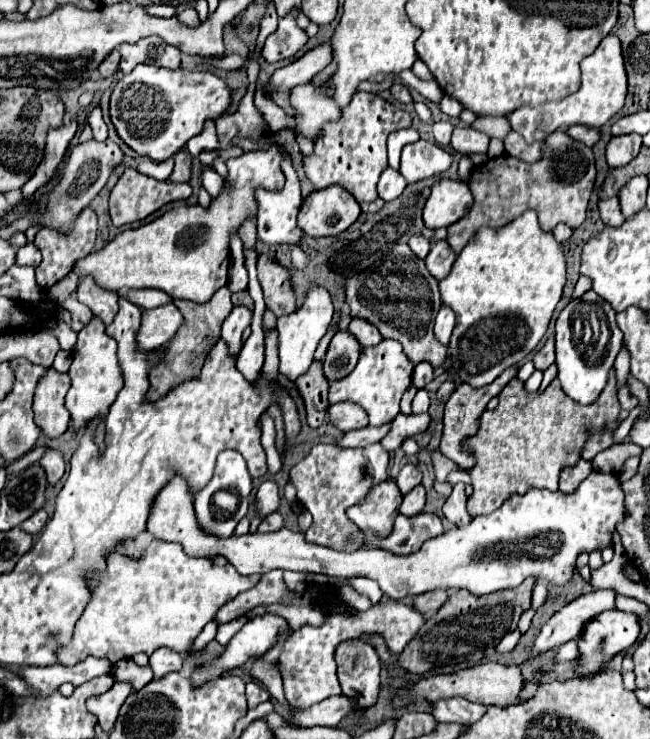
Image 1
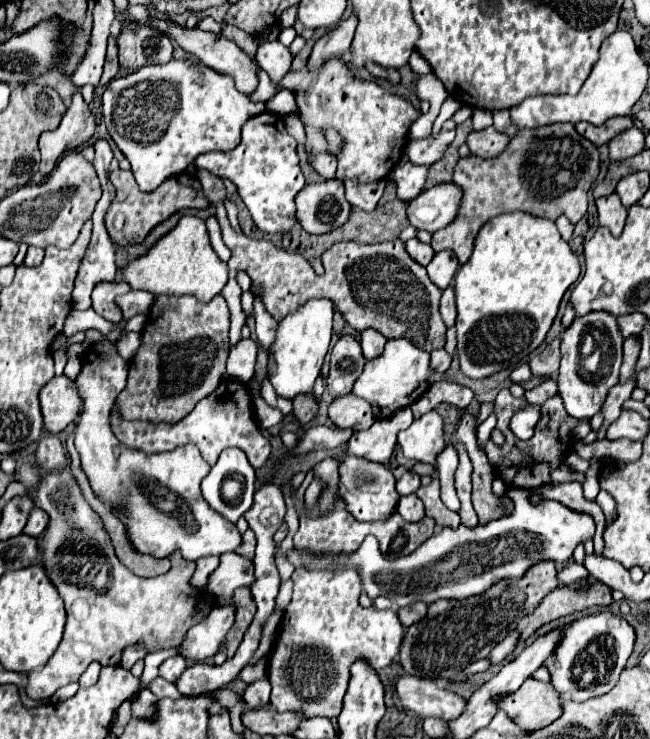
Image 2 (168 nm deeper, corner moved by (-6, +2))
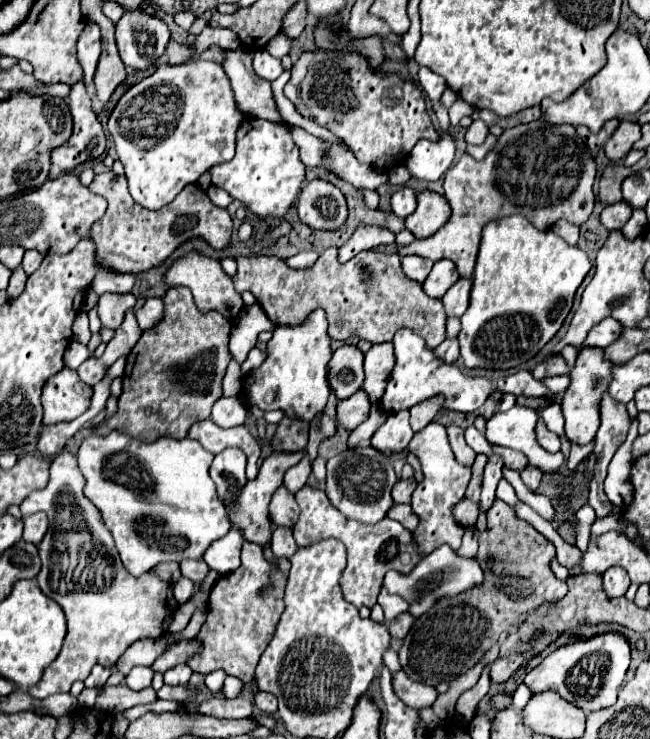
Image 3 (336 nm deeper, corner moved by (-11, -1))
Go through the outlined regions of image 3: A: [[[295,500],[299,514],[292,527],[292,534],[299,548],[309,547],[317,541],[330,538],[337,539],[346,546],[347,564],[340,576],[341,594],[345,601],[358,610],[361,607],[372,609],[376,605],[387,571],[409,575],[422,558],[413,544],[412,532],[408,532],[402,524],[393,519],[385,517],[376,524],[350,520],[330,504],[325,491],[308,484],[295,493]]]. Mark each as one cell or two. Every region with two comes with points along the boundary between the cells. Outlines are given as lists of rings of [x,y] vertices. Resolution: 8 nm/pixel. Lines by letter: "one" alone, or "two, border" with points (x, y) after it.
A: one

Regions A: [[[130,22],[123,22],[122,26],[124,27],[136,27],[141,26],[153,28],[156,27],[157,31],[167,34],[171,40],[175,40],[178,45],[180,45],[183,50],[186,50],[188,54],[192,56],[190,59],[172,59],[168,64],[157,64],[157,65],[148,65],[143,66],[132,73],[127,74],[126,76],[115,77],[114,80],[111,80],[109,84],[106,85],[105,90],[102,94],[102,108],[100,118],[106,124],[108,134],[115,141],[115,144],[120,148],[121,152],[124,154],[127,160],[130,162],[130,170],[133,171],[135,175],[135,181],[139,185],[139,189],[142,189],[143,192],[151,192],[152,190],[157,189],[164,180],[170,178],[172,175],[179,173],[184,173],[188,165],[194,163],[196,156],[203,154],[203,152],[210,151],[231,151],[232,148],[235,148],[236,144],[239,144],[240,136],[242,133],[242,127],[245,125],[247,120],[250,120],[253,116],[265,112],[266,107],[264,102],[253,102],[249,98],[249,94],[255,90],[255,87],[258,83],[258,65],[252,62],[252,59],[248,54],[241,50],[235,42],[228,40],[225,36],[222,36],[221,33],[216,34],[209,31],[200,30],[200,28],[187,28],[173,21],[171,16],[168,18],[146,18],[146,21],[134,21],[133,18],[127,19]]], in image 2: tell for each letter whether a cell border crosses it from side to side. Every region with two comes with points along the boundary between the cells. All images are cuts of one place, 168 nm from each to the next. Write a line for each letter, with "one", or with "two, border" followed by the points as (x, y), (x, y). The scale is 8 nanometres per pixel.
A: two, border (192, 58), (194, 57), (219, 72), (227, 73), (233, 80), (234, 85), (247, 95)

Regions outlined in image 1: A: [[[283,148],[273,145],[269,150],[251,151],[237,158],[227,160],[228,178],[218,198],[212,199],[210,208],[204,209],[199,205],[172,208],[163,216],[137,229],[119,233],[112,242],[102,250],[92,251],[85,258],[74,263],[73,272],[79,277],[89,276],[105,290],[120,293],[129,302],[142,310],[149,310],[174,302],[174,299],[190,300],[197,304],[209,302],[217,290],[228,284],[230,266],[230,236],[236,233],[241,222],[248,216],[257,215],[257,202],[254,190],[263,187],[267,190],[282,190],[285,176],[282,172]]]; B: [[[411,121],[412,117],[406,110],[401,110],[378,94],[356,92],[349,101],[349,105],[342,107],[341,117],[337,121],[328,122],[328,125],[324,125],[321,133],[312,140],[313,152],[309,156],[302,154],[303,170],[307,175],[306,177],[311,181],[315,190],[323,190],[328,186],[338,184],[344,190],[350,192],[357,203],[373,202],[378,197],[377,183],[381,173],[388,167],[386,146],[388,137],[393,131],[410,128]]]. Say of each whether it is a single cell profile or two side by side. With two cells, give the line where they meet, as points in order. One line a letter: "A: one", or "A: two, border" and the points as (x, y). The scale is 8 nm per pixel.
A: two, border (122, 295), (131, 288), (151, 287), (162, 290), (173, 299)
B: one

